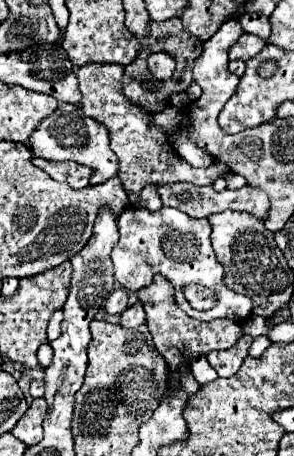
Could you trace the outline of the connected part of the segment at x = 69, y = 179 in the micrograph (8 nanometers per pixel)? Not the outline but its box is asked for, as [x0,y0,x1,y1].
[31,158,91,190]

